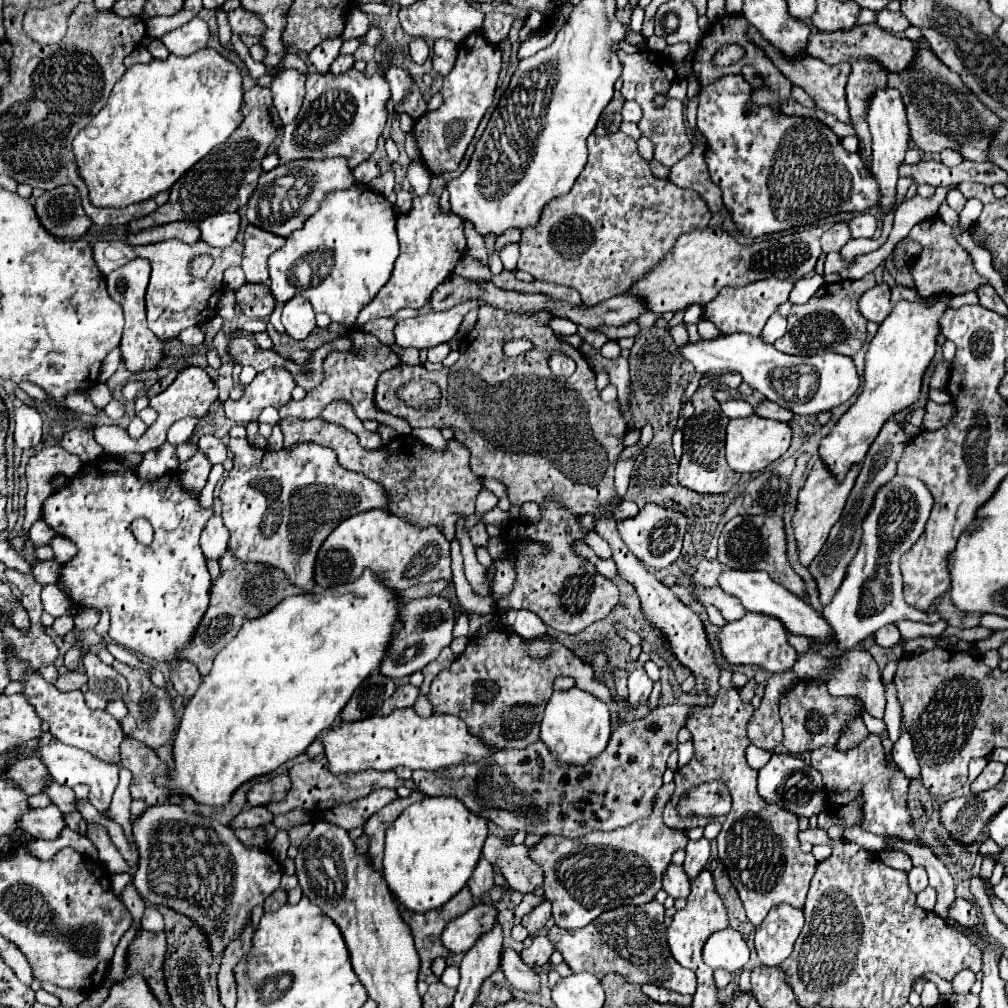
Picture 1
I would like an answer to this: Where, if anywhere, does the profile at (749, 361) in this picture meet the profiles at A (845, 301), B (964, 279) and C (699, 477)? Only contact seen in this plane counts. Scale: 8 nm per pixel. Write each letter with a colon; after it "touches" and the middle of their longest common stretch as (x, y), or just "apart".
A: touches (810, 355)
B: apart
C: touches (693, 393)

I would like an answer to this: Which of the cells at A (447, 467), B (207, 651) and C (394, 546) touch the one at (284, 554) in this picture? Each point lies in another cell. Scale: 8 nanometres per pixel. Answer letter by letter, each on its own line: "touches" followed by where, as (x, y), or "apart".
A: touches (323, 446)
B: touches (271, 566)
C: touches (331, 532)

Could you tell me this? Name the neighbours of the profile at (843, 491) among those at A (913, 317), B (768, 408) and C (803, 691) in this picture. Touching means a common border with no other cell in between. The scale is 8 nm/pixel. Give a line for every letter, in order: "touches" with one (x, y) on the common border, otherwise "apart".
A: touches (831, 472)
B: apart
C: apart

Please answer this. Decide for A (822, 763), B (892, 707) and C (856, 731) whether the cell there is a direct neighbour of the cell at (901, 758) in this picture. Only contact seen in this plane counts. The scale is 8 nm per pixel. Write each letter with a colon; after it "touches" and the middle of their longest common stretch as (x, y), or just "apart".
A: touches (905, 776)
B: touches (899, 735)
C: apart

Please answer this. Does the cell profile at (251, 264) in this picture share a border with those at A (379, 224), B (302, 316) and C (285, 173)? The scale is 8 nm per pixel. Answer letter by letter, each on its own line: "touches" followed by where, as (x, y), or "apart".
A: touches (269, 257)
B: apart
C: touches (267, 230)

